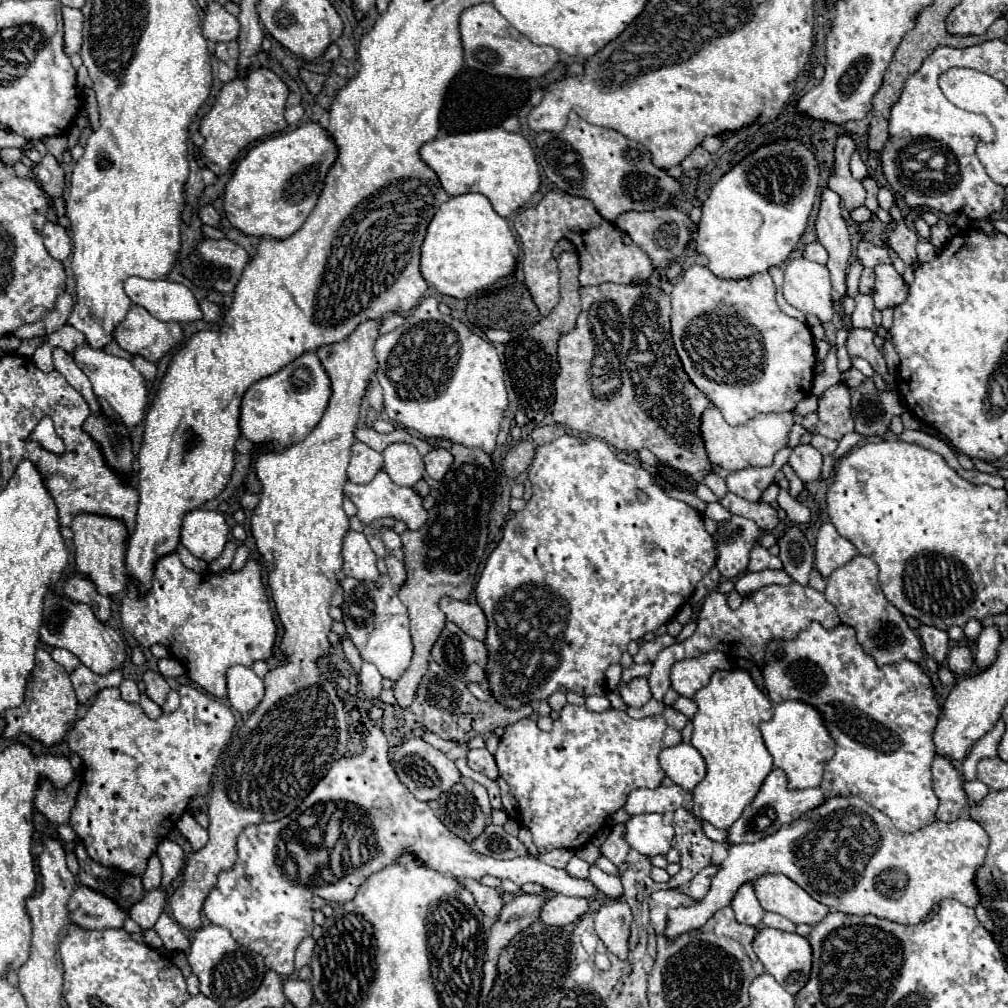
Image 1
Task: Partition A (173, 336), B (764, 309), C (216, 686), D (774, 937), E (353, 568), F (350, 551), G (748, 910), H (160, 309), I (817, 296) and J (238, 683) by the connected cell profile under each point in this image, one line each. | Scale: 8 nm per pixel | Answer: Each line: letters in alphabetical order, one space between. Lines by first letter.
A
B
C
D
E F
G
H
I
J

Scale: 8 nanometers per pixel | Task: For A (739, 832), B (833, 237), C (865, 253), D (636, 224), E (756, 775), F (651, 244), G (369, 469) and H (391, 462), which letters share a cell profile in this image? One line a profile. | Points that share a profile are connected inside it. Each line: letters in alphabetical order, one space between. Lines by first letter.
A
B
C
D F
E
G
H

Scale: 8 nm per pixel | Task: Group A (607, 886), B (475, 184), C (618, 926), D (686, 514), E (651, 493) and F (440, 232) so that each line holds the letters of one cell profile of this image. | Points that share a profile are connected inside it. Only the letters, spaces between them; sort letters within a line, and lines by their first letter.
A
B
C
D E
F

